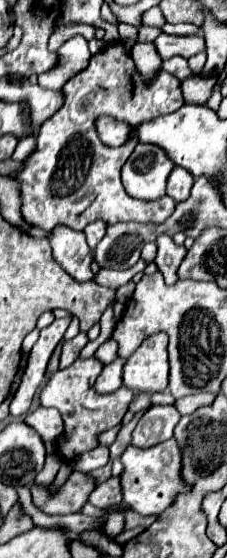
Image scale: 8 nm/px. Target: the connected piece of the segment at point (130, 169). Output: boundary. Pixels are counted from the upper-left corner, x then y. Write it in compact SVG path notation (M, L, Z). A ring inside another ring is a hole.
M140 143L122 167L122 183L128 195L138 199L160 199L174 163L158 145Z

